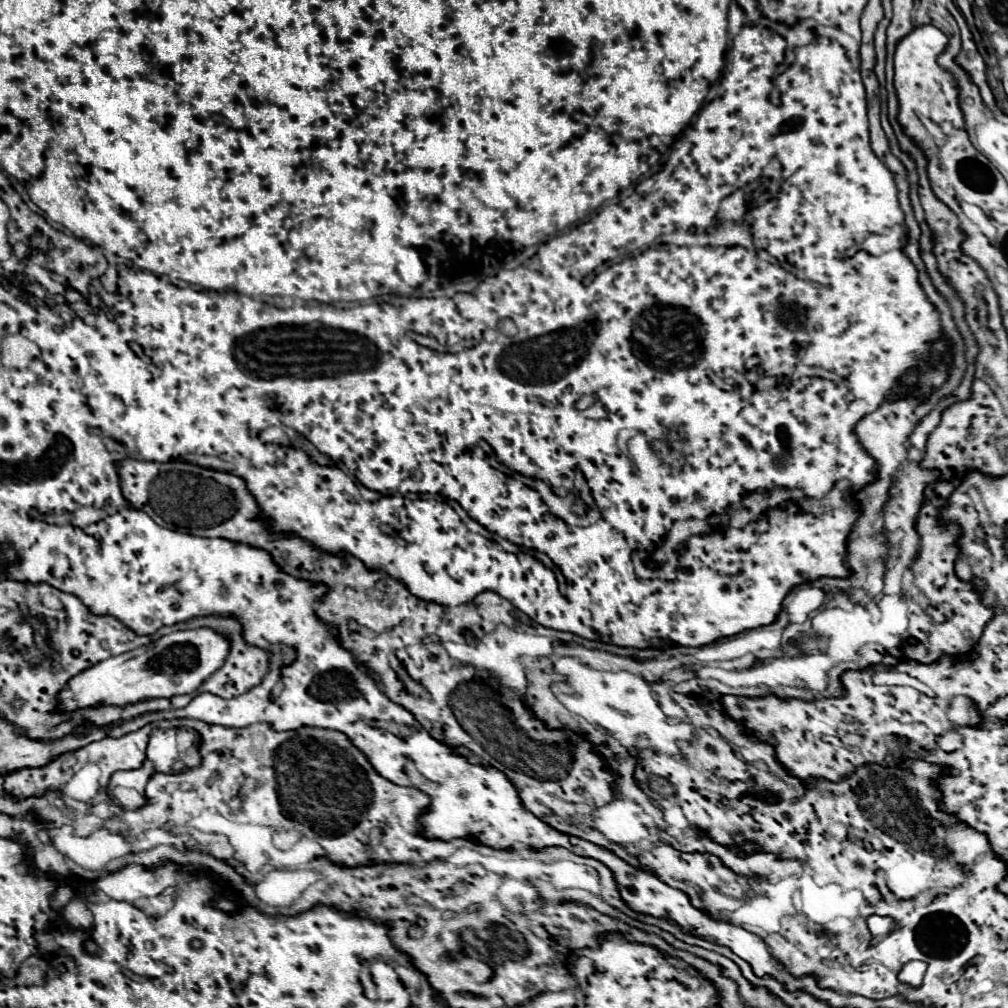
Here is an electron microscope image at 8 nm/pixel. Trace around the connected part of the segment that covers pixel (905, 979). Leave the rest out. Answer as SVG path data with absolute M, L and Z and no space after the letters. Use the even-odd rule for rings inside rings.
M910 961L904 965L904 969L900 971L898 979L902 983L910 983L912 987L918 987L922 983L922 977L924 977L924 971L926 971L926 963L922 961Z

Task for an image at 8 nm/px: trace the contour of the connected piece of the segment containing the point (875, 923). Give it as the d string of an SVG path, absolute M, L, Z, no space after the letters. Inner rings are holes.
M872 915L872 917L868 917L868 927L870 927L872 935L874 935L874 941L872 943L876 943L876 941L880 941L882 937L886 937L896 927L896 921L890 919L890 917Z

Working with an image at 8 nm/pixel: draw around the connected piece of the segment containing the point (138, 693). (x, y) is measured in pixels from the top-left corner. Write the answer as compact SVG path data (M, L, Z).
M202 627L192 631L174 631L170 635L152 641L146 647L132 649L118 657L100 661L98 665L72 677L66 687L58 693L58 711L72 713L76 709L98 707L98 705L130 705L146 699L174 697L194 693L206 677L222 667L228 653L228 641L224 635Z

